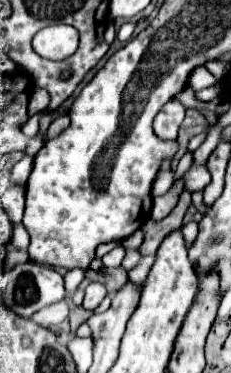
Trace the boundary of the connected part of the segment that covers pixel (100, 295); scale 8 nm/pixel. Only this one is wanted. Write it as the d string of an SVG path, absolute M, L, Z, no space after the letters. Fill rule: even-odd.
M90 283L86 287L86 297L84 297L84 309L92 311L100 305L100 301L106 297L106 287L98 285L98 283Z

